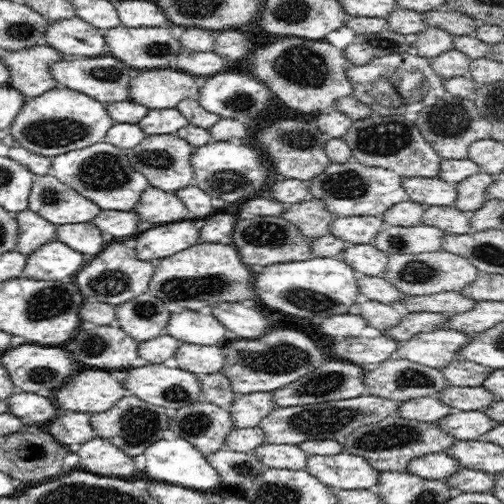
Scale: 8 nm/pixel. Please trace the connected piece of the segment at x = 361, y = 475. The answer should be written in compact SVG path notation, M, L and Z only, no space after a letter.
M340 453L334 456L309 455L307 471L334 490L376 490L378 469L363 456Z

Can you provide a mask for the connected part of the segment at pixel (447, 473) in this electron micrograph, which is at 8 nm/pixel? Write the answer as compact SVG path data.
M441 452L413 458L407 466L407 472L426 479L446 480L464 467L447 452Z

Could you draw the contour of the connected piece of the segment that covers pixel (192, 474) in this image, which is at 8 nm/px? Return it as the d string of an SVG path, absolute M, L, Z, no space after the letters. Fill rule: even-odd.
M180 437L175 440L156 441L144 451L144 458L146 458L144 468L146 468L146 474L150 476L152 482L162 481L207 493L223 484L221 476L217 470L212 468L207 457L193 444L190 444L190 441Z

